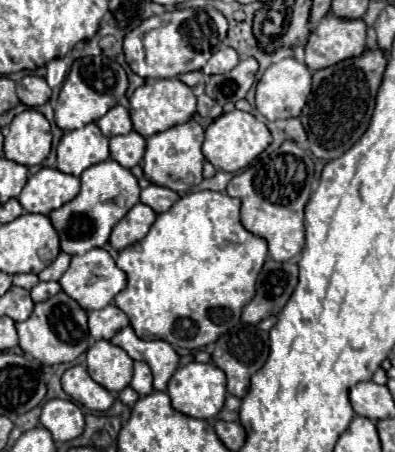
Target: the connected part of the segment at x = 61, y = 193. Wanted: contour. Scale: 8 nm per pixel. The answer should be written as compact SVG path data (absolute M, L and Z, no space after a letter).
M42 168L34 174L18 196L18 202L26 212L50 214L64 206L80 192L80 180L72 174L64 174L56 168Z

